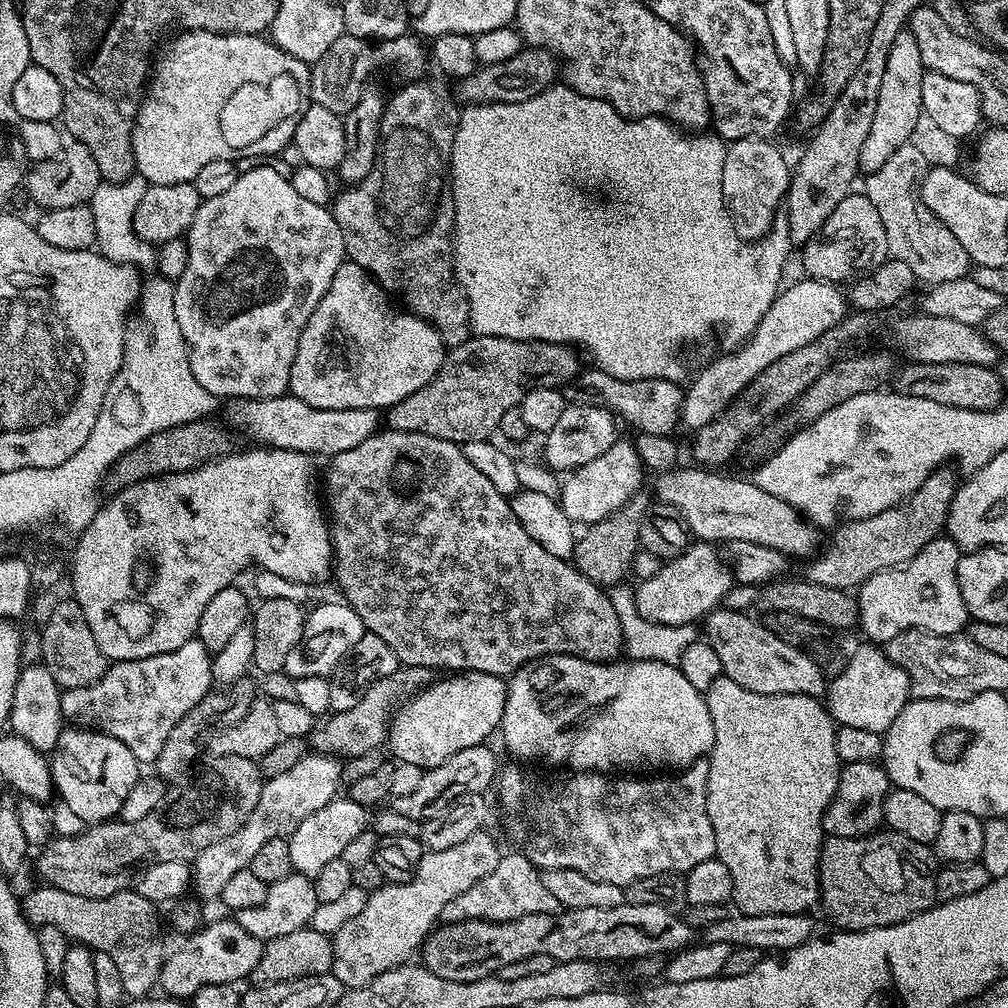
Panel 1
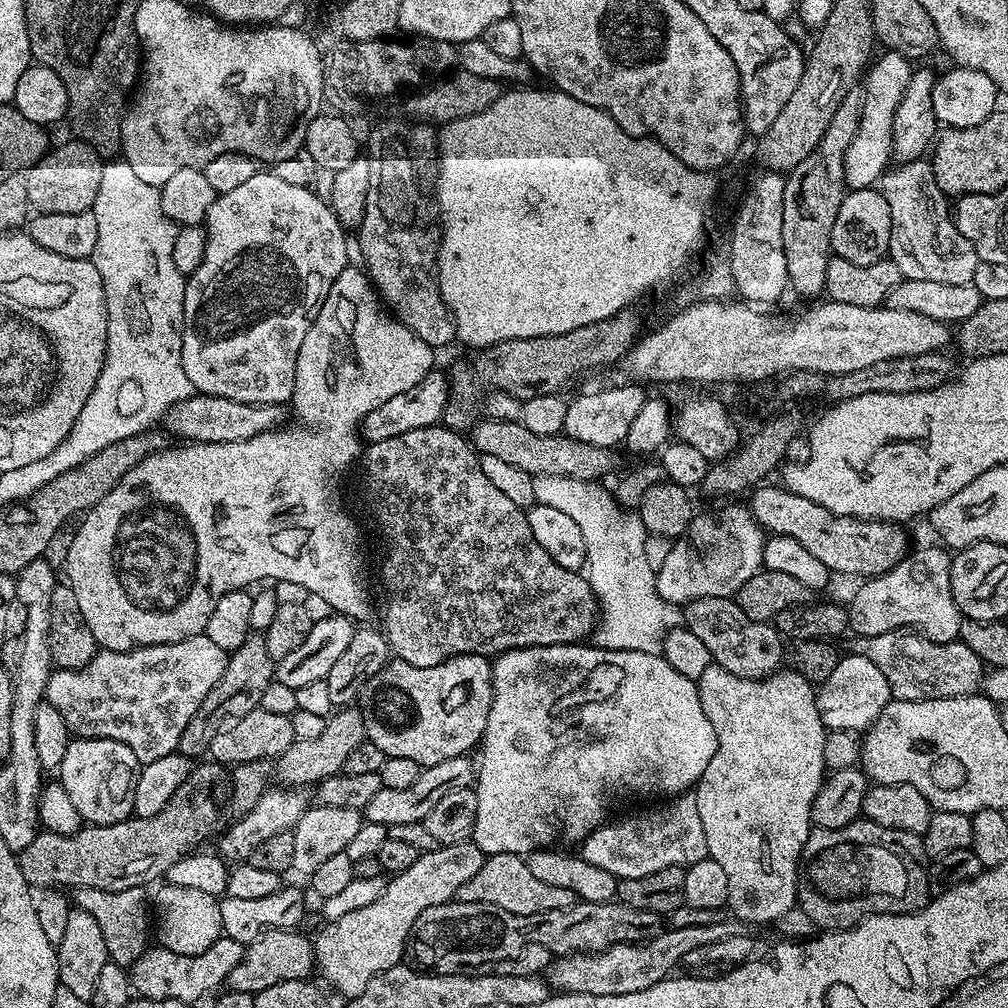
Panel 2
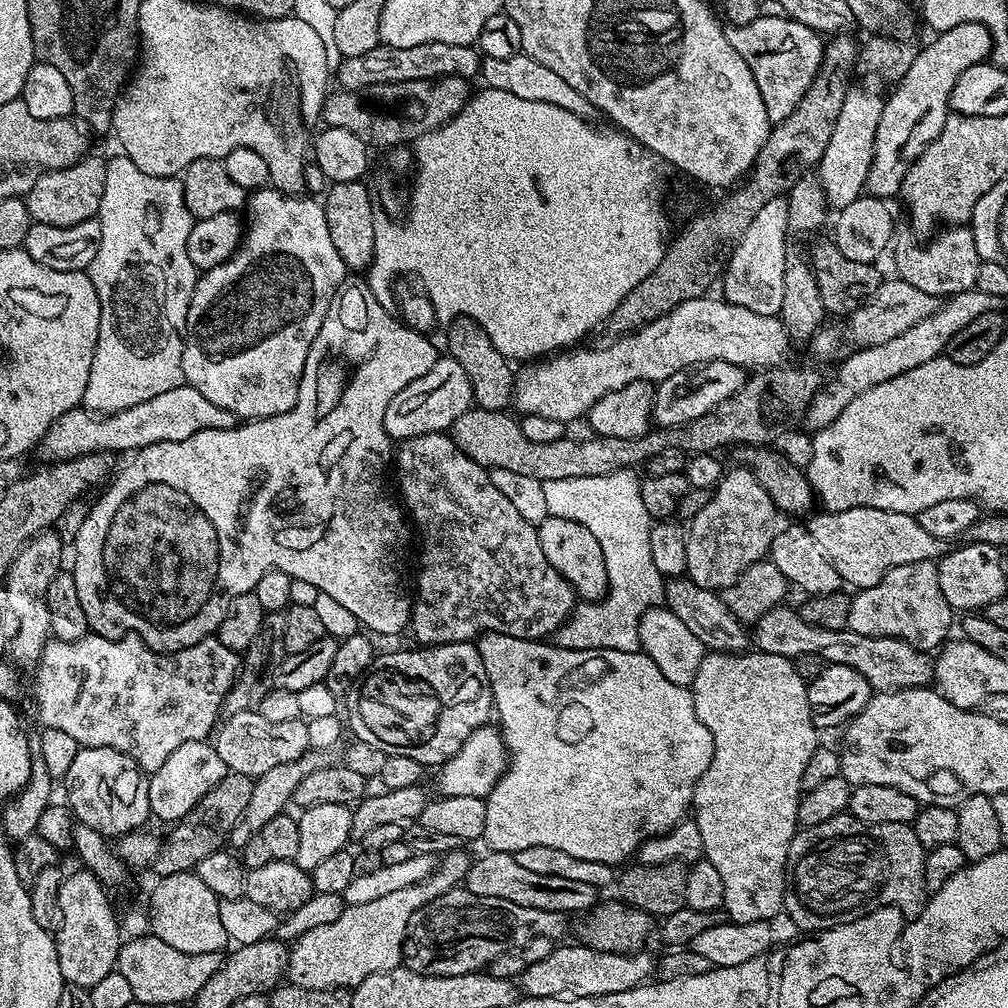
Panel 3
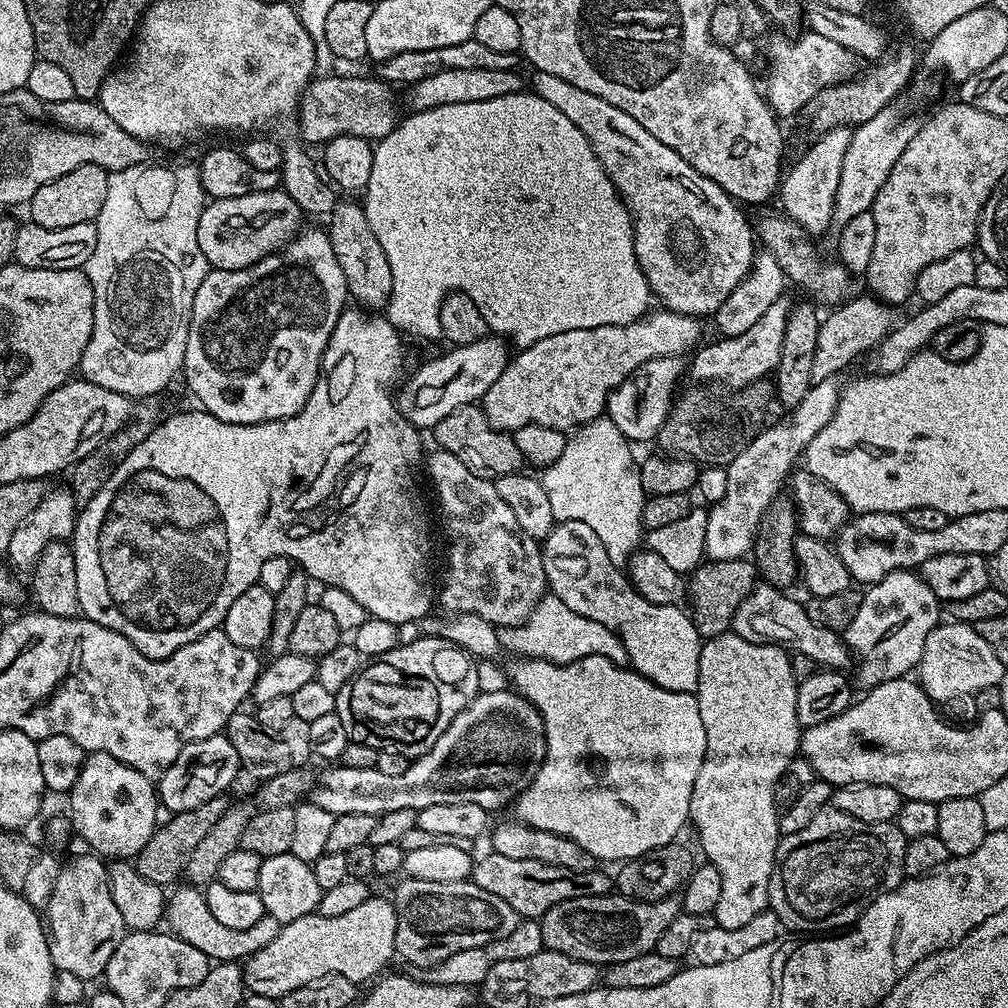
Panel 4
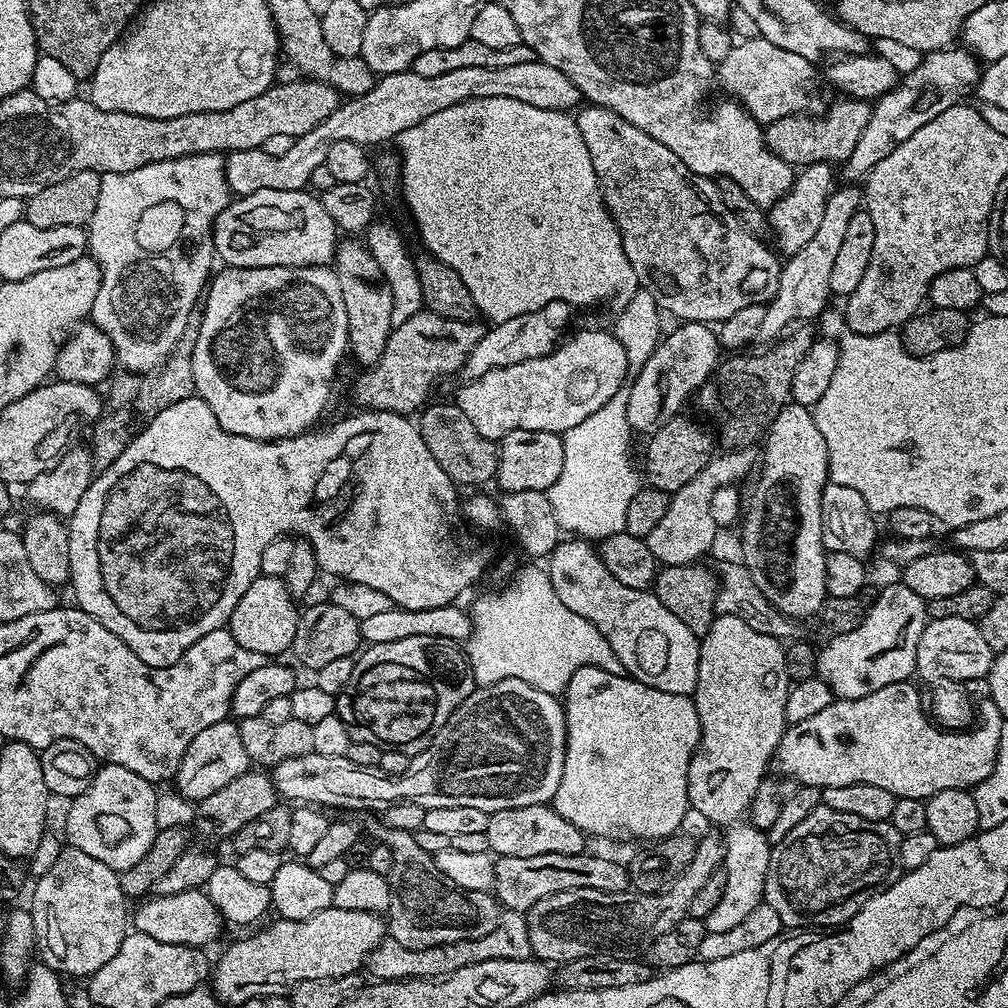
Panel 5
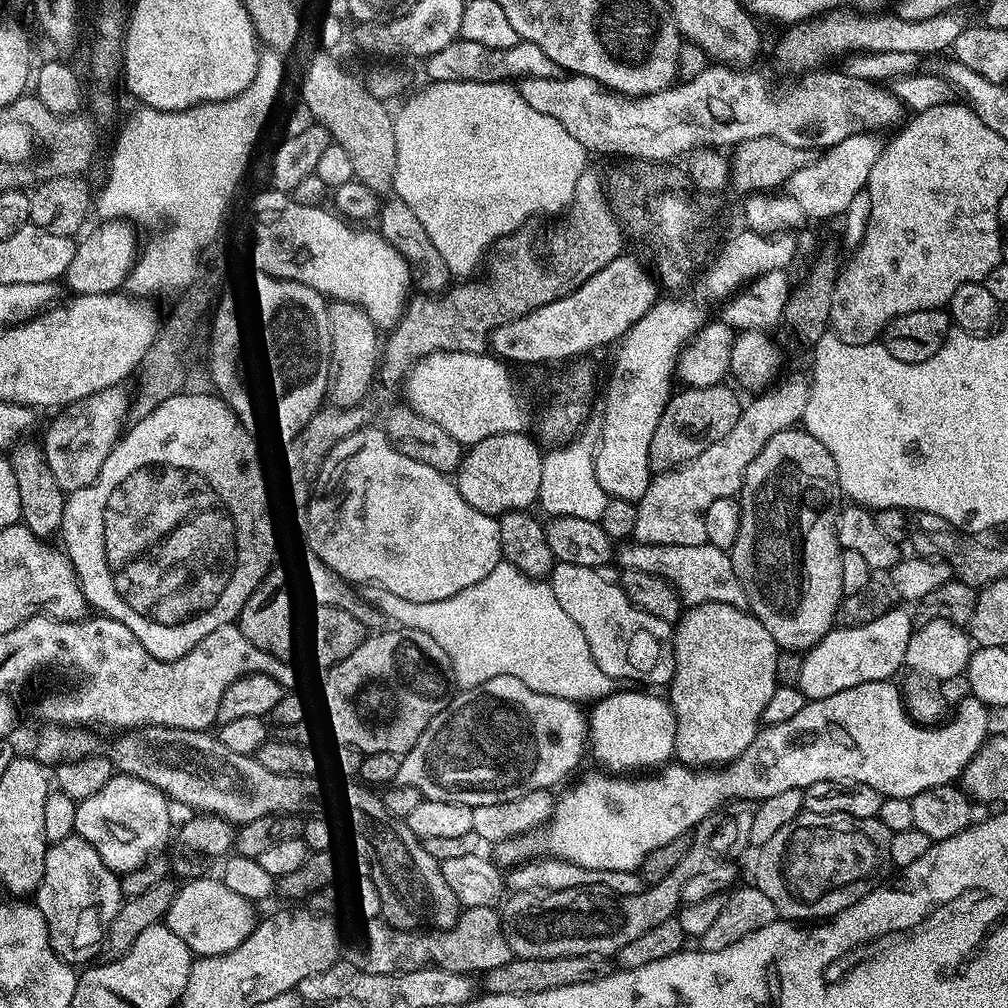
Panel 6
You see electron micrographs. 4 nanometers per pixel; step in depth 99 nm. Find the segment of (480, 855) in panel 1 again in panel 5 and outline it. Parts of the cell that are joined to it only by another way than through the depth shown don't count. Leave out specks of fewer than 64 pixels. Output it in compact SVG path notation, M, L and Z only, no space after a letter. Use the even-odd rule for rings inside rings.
M331 907L316 913L310 918L302 921L283 920L281 918L274 919L273 924L265 923L264 929L261 932L256 932L253 936L248 936L245 940L238 940L230 945L228 949L220 956L220 961L215 961L214 971L210 976L210 987L215 992L216 997L220 1000L221 1005L228 1006L228 1004L236 1004L236 1006L243 1006L246 1002L250 1002L250 998L258 998L259 996L288 996L294 986L298 986L298 982L306 982L306 978L338 978L345 976L351 972L360 972L365 967L368 955L380 945L380 941L385 939L386 924L383 919L377 917L377 913L362 912L360 910L342 910L336 907Z

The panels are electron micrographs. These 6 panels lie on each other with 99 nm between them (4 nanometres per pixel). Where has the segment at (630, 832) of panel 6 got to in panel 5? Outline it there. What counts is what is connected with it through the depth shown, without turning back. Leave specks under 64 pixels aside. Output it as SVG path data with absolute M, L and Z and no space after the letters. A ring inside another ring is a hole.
M905 682L902 684L891 684L890 686L882 686L882 690L874 690L874 694L866 694L862 698L854 698L853 700L833 699L830 706L826 706L826 710L813 714L810 718L805 718L797 724L788 724L784 729L782 738L778 742L774 753L774 768L781 772L781 777L789 776L792 780L797 780L797 785L805 788L825 789L830 786L854 786L855 784L869 784L870 786L882 786L882 790L890 790L892 796L901 796L902 798L918 798L925 801L929 796L938 794L938 790L954 790L962 788L971 789L978 782L982 782L990 774L990 770L994 770L994 762L998 758L998 742L1002 738L1002 726L1006 722L1000 717L998 706L994 706L994 702L984 700L978 704L978 719L974 726L967 730L945 731L938 728L931 719L926 715L925 705L920 705L920 696L916 693L915 683Z

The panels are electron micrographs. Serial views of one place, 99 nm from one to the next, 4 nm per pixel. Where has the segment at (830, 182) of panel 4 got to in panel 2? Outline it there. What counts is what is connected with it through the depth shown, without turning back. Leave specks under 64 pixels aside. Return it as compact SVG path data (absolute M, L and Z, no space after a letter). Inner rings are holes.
M884 50L871 61L866 75L862 80L862 91L864 94L864 105L862 106L862 118L858 122L858 134L854 134L854 142L850 150L846 150L844 159L844 182L849 189L853 188L870 188L873 187L883 177L884 173L889 171L893 163L892 154L892 131L894 130L894 116L898 106L902 102L902 96L906 94L906 88L910 86L910 78L914 71L909 57L904 56L901 52Z

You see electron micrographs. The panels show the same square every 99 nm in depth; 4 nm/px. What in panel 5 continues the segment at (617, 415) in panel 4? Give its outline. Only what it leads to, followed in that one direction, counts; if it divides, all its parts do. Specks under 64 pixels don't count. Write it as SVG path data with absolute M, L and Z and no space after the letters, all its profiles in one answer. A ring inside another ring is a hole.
M685 321L676 327L678 327L676 330L669 335L667 333L660 340L655 350L646 360L646 364L641 367L639 372L635 373L632 386L629 385L627 418L633 431L638 432L640 430L644 432L643 434L655 431L665 421L677 415L683 409L681 408L682 404L685 401L687 403L700 385L713 376L721 361L722 347L719 343L719 337L709 325Z

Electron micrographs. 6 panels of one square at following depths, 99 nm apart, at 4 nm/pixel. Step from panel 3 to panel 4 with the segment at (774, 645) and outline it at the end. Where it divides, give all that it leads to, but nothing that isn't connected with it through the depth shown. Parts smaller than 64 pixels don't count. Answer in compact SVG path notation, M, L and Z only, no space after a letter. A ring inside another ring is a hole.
M767 582L757 583L749 596L734 610L731 631L755 644L776 644L797 657L809 656L824 670L848 670L853 667L854 657L848 651L843 635L826 626L818 626L810 618L807 607L799 604L787 591Z

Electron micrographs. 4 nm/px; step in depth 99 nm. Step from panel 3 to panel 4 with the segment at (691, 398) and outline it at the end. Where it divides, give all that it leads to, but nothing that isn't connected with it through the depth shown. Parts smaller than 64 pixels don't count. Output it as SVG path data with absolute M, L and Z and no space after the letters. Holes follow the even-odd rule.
M787 295L780 296L766 314L737 337L716 338L713 344L705 343L691 353L691 362L687 365L686 372L692 375L693 381L710 382L717 380L720 384L729 384L732 388L745 390L754 383L763 381L775 373L778 358L782 358L782 338L786 335L786 322L793 310L793 301L788 301Z

